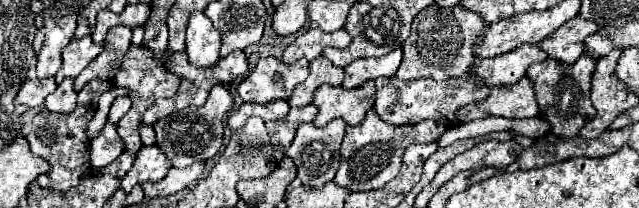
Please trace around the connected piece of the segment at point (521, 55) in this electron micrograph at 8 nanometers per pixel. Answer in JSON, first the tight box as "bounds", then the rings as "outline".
{"bounds":[471,44,547,88],"outline":[[[523,44],[523,48],[515,48],[515,52],[483,58],[479,66],[471,68],[471,74],[481,76],[489,88],[499,84],[505,86],[519,82],[533,62],[543,60],[547,60],[547,52],[543,52],[539,44]]]}

